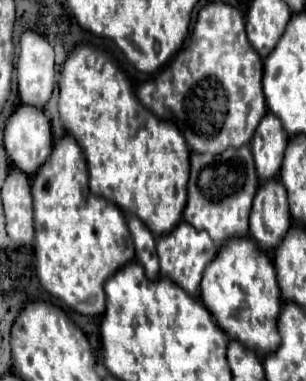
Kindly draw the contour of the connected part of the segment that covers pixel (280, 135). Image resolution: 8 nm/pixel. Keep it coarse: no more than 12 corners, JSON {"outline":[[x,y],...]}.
{"outline":[[270,112],[250,142],[258,180],[280,174],[288,136]]}

